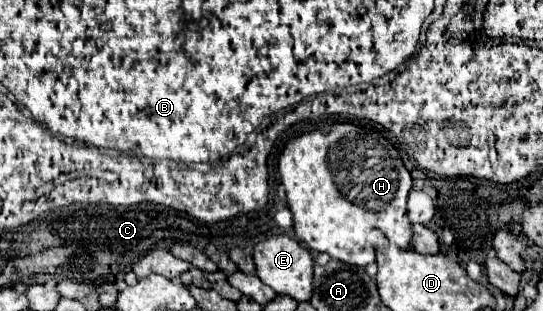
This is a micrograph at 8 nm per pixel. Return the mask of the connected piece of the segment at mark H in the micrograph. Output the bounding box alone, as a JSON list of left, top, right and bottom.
[279,123,413,267]

